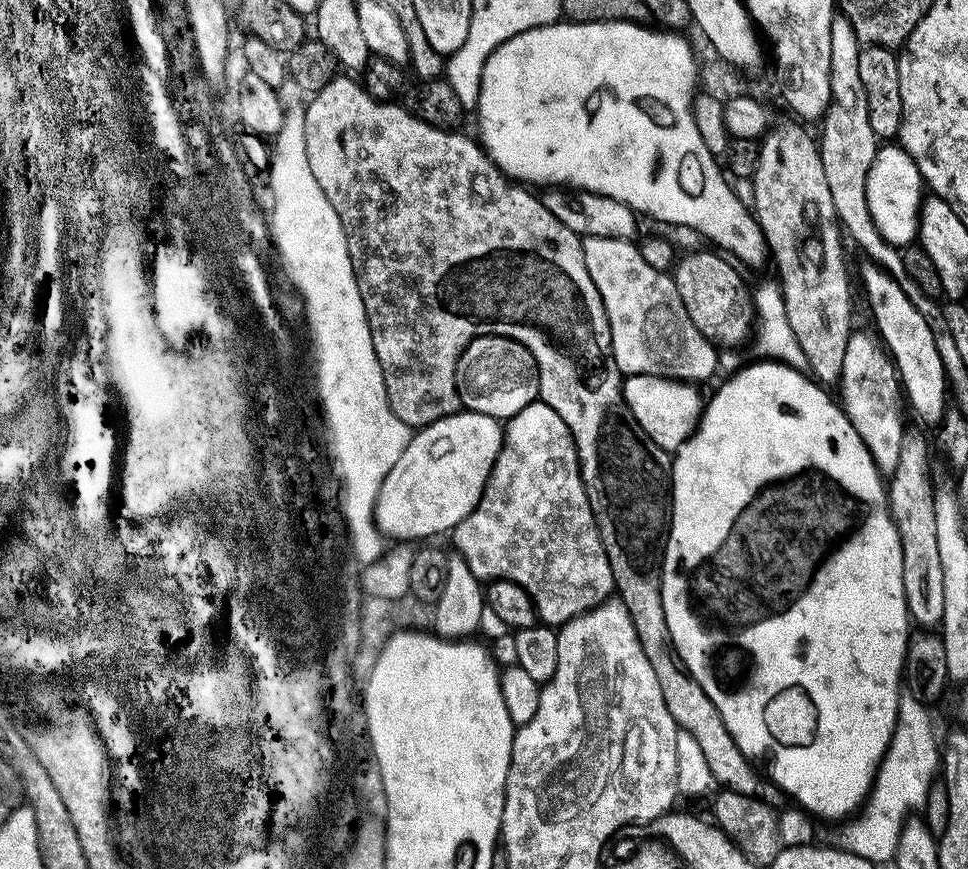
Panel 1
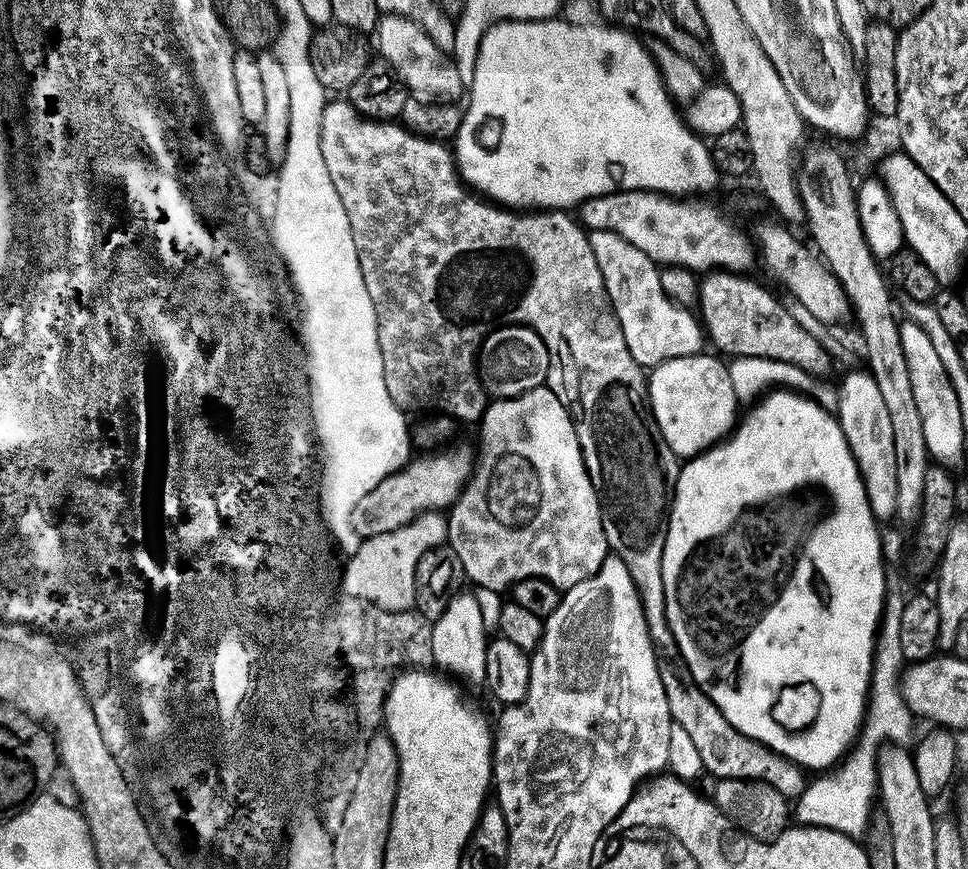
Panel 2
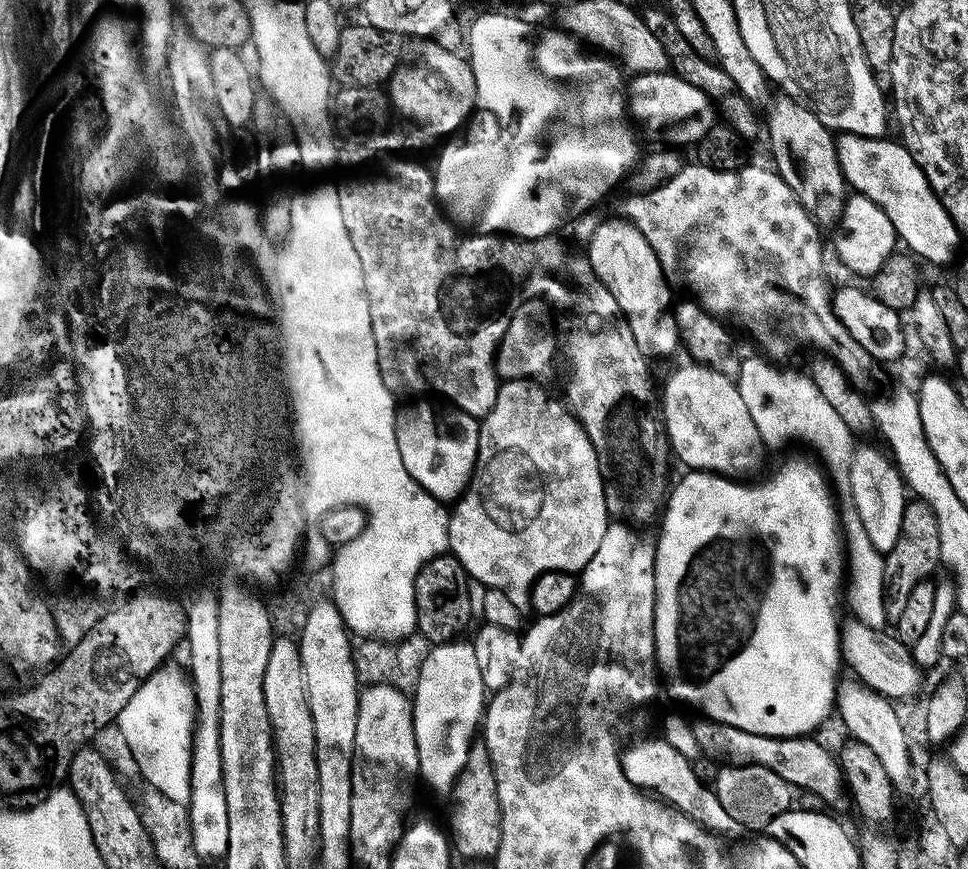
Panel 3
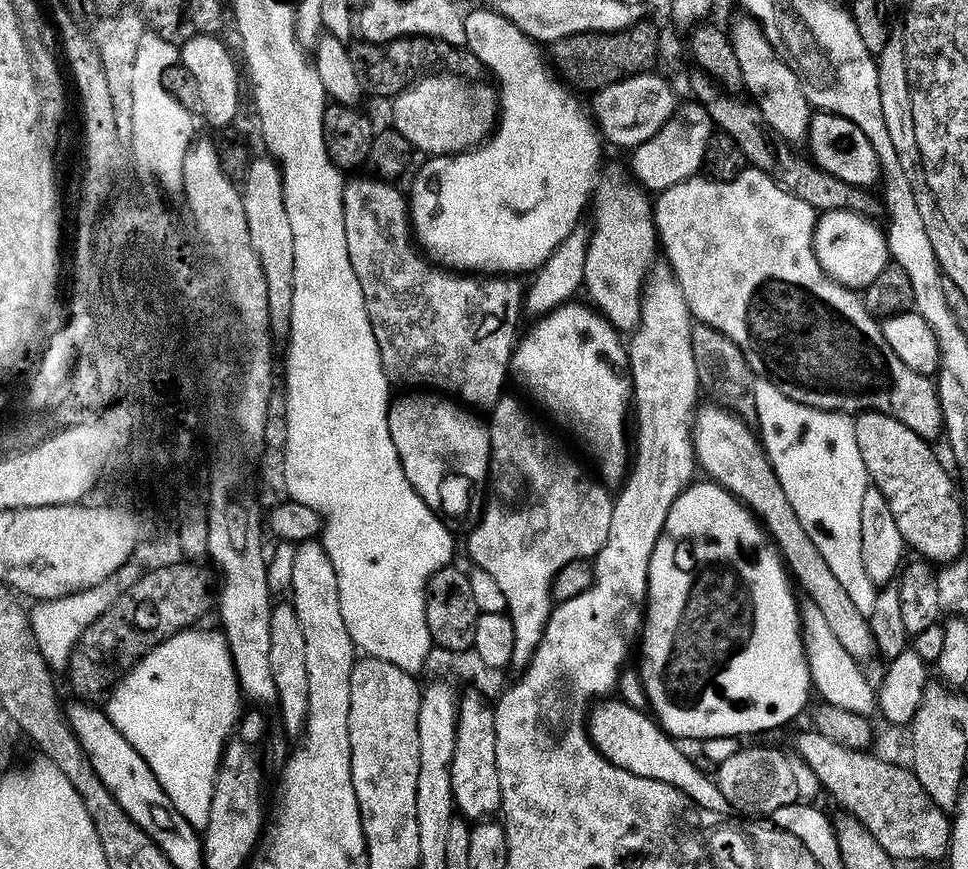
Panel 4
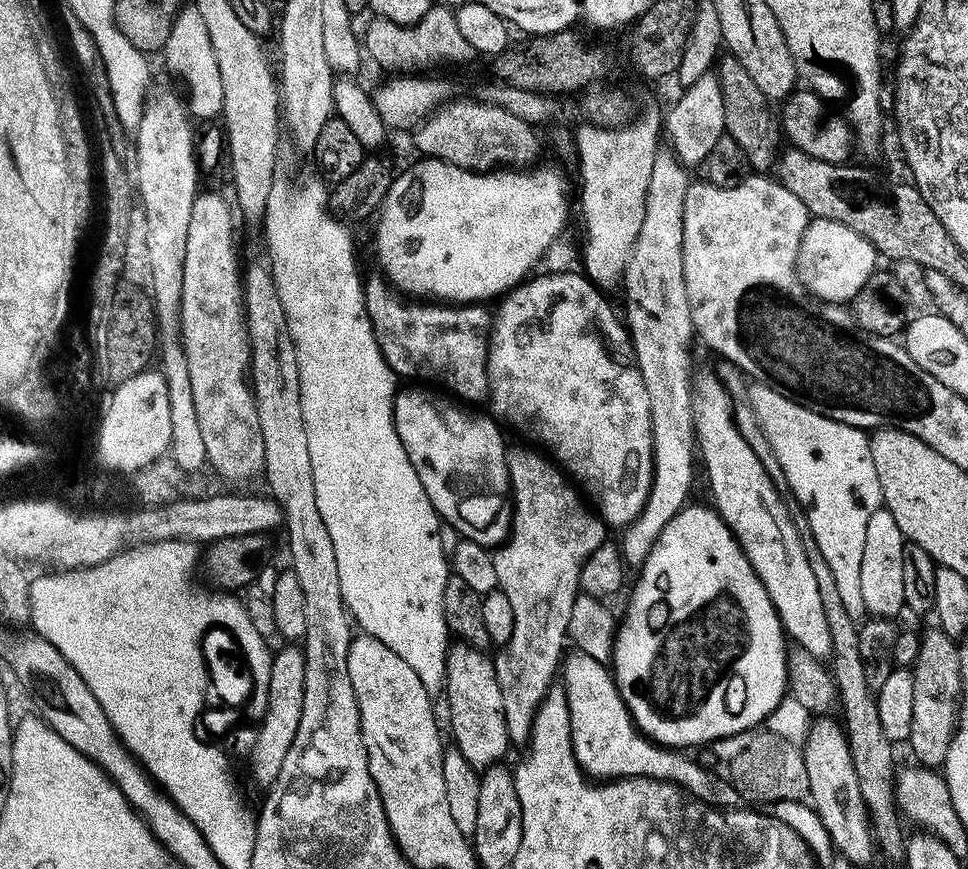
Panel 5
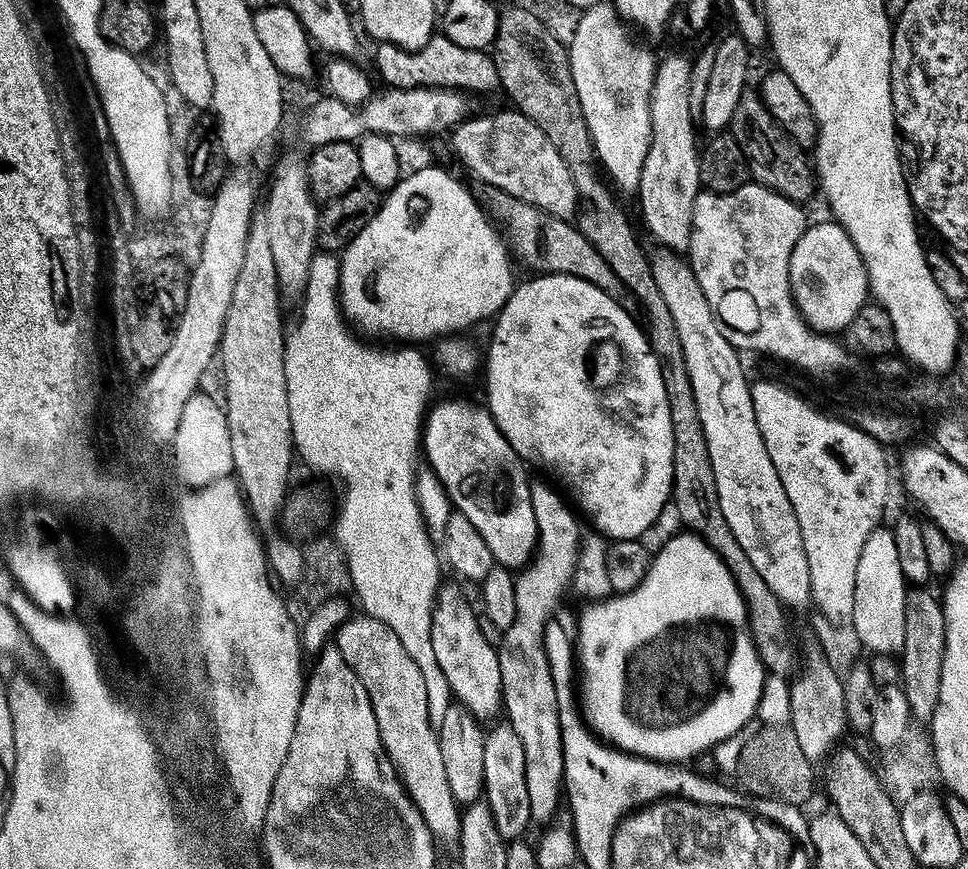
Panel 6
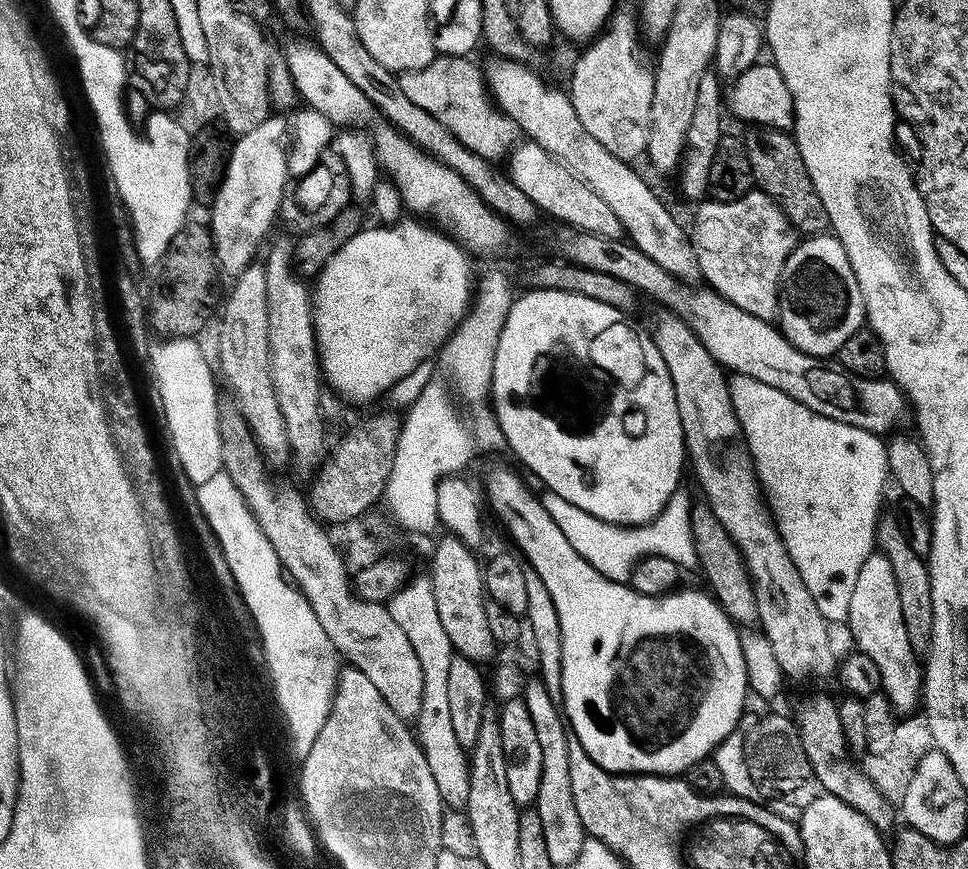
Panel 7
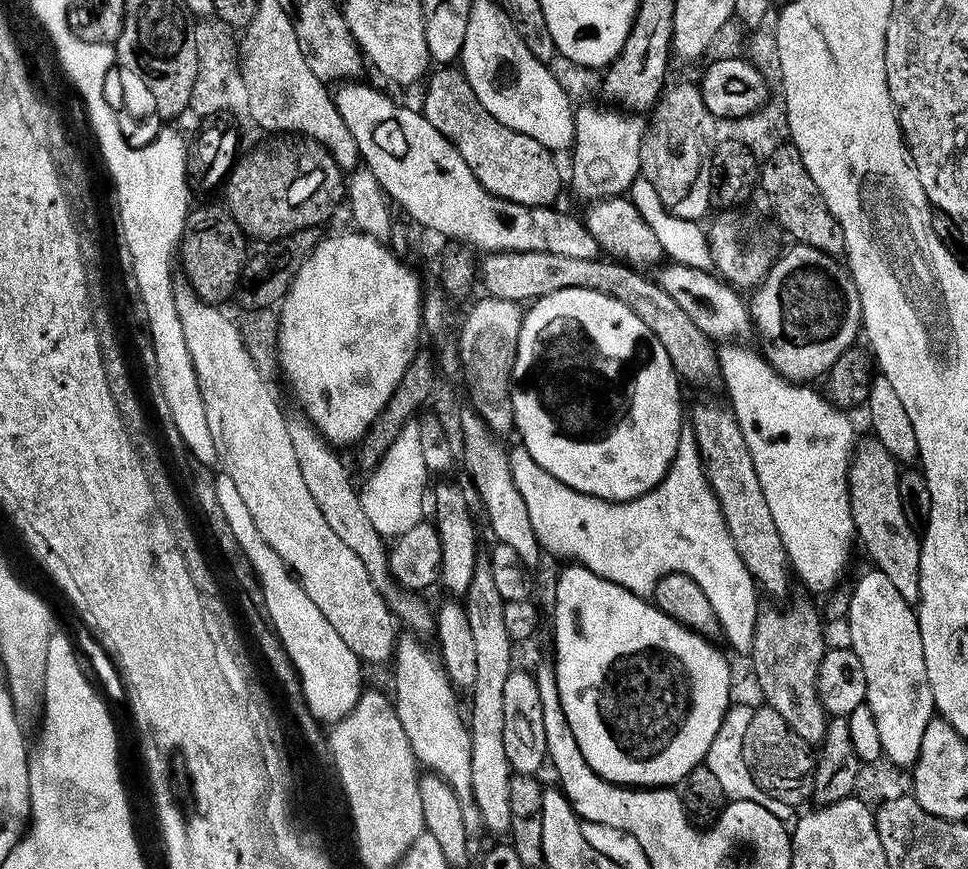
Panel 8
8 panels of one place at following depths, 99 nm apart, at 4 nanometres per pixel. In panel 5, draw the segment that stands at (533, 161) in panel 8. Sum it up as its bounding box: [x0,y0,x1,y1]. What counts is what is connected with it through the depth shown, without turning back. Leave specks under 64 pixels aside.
[362,6,478,74]

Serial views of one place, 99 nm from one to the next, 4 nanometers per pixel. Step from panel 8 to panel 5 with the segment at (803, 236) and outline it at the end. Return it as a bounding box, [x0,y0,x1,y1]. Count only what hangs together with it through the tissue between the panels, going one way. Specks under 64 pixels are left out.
[714,54,782,169]

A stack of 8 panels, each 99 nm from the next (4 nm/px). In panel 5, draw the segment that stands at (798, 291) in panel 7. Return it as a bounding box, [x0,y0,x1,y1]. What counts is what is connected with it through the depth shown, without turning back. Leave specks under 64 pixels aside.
[800,219,877,304]

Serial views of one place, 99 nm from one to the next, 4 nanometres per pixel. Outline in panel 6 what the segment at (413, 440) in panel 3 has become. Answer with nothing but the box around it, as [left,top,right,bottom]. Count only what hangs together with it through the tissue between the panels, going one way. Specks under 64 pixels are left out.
[422,400,536,569]

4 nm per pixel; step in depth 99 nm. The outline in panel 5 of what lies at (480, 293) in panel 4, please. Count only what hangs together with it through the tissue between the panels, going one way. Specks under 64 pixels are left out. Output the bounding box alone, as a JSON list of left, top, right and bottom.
[363,275,494,402]

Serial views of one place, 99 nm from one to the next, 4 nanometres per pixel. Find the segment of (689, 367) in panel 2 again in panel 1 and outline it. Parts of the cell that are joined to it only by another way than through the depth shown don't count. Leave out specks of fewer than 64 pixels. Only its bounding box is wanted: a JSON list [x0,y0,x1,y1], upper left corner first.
[623,374,706,450]

